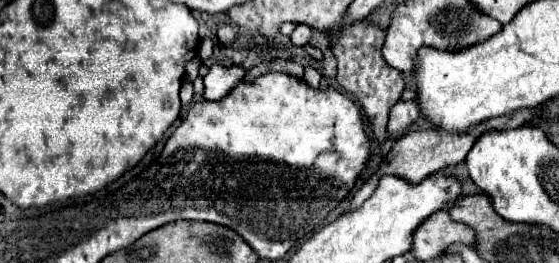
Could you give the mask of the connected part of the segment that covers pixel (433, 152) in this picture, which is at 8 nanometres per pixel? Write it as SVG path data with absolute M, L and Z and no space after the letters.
M530 109L530 111L514 111L510 115L498 117L498 119L486 119L486 123L478 123L474 127L468 127L466 131L460 131L458 135L450 133L450 131L442 131L440 127L432 127L432 129L424 129L424 131L406 131L402 137L398 137L386 157L386 161L380 167L380 175L398 175L410 183L420 183L426 175L436 173L444 167L456 165L460 161L464 161L466 153L472 149L474 141L486 133L486 131L494 131L494 129L508 129L508 127L520 127L528 121L532 121L534 117L540 115L540 109Z

